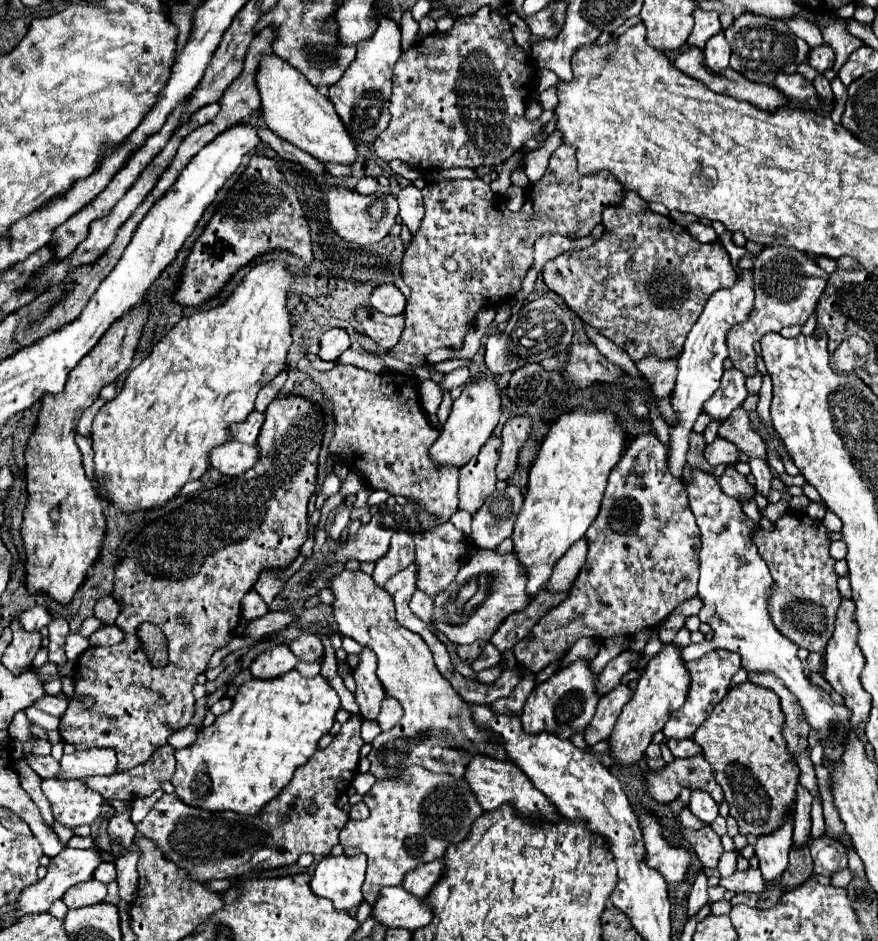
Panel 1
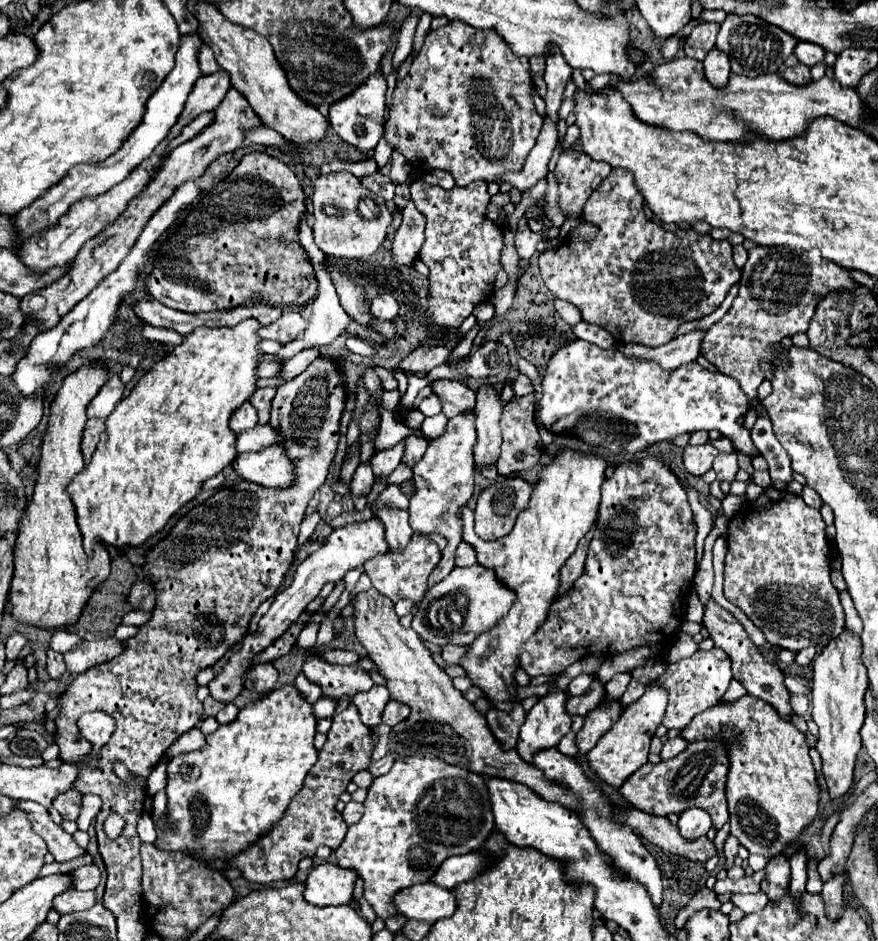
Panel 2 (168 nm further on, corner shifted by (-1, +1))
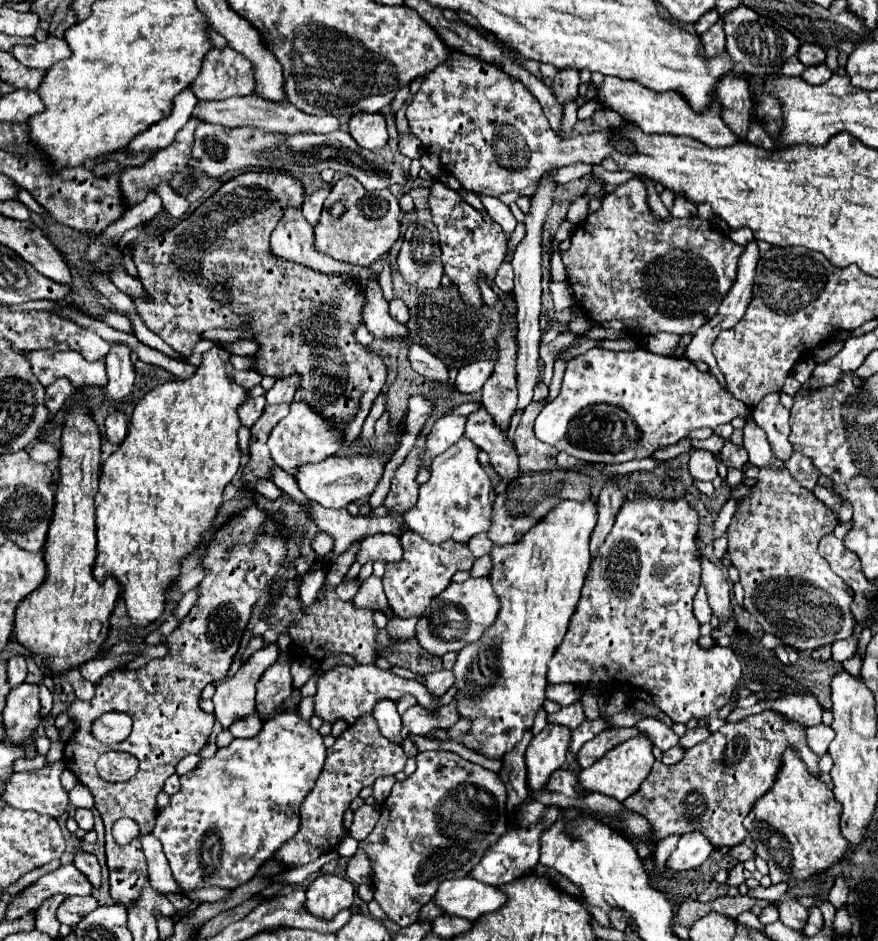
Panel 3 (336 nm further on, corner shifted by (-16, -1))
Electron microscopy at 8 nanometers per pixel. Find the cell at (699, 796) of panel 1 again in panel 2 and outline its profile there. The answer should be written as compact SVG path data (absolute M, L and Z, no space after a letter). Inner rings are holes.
M689 808L681 814L677 826L679 826L679 832L685 836L685 838L697 838L701 834L707 834L709 828L711 828L711 816L701 810L701 808Z

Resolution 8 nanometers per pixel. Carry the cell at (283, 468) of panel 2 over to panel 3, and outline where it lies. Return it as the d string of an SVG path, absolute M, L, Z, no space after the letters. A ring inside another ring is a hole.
M336 454L318 464L300 466L300 474L296 474L300 490L314 502L324 508L346 508L350 502L370 496L384 472L384 460L376 454Z

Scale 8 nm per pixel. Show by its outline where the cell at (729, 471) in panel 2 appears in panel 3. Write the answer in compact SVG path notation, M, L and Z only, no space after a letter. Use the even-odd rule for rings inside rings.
M730 440L724 442L724 446L720 450L720 456L722 456L722 462L728 468L742 468L748 462L748 452L742 446L732 444Z

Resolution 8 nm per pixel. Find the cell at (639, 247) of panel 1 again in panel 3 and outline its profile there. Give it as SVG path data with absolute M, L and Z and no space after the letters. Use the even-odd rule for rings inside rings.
M640 178L620 184L616 192L604 196L600 210L592 212L572 232L572 246L564 252L562 262L568 270L568 280L574 290L576 304L596 322L620 320L628 336L644 340L646 336L668 332L688 334L696 332L712 314L716 314L724 294L736 280L736 266L742 246L718 232L710 222L694 218L666 218L658 220L646 204L646 186Z

